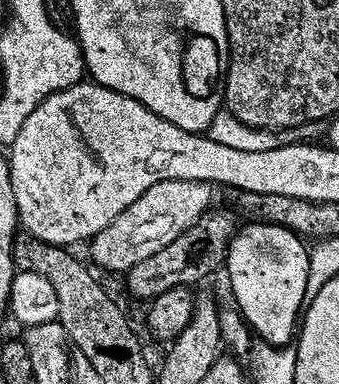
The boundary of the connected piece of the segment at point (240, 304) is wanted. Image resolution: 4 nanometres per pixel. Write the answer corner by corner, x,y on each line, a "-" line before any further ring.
250,224
246,230
239,229
230,244
230,251
226,254
224,274
230,277
230,290
234,293
233,305
239,314
246,319
246,325
255,335
263,339
265,345
275,348
289,346
295,341
296,331
300,326
300,319
307,305
308,272
310,271
310,250
307,243
291,230
282,226
268,226
265,224

